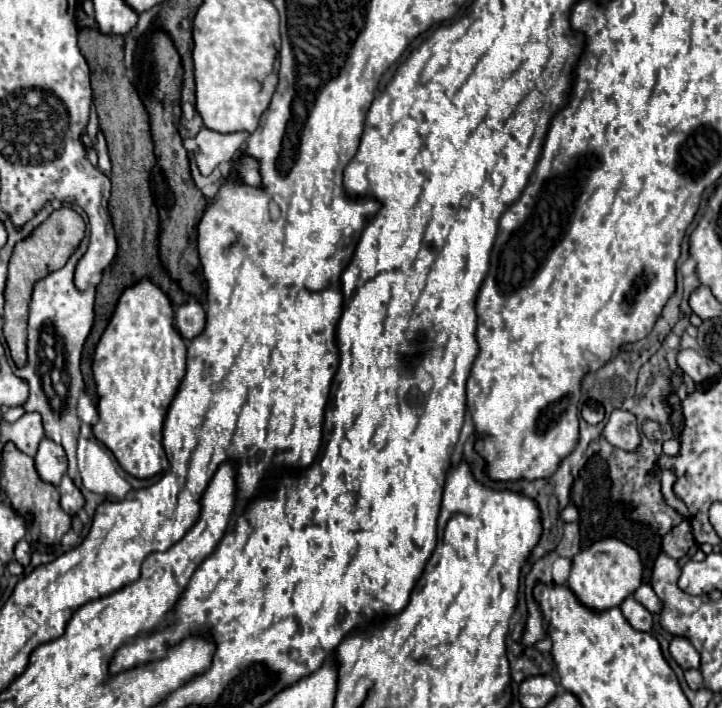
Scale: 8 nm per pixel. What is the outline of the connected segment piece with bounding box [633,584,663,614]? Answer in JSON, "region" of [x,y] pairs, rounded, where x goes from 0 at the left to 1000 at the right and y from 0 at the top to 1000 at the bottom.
{"region":[[[888,825],[882,833],[880,833],[880,847],[888,850],[902,867],[913,867],[918,862],[918,850],[913,847],[913,842],[904,836],[904,831],[899,825]]]}

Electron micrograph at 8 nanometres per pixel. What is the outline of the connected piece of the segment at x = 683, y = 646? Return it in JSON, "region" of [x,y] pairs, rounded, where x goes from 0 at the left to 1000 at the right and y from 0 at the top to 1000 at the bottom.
{"region":[[[932,901],[929,910],[927,910],[927,921],[929,921],[929,929],[946,946],[968,944],[968,924],[965,924],[965,918],[960,915],[960,910],[952,901]]]}

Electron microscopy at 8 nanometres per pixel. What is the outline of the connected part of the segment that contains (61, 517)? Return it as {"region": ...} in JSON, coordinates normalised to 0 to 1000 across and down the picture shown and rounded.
{"region":[[[10,624],[4,633],[1,669],[10,678],[10,703],[15,706],[18,718],[26,726],[35,726],[35,723],[46,726],[46,746],[40,746],[46,763],[54,763],[62,768],[79,768],[84,757],[98,746],[98,729],[82,715],[82,692],[73,684],[65,684],[54,675],[48,664],[48,650],[32,641],[29,636],[24,636],[18,624]]]}

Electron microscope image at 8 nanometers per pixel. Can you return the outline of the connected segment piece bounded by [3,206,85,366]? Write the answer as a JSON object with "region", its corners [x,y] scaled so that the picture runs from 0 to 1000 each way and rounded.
{"region":[[[84,291],[76,299],[68,302],[62,314],[57,314],[43,333],[26,339],[18,350],[18,362],[12,367],[12,387],[10,387],[10,401],[7,401],[7,441],[4,441],[4,475],[10,480],[10,489],[15,494],[15,506],[21,508],[24,517],[32,517],[37,508],[37,432],[43,424],[43,410],[46,401],[57,393],[65,390],[68,384],[87,379],[96,362],[104,356],[109,347],[112,336],[118,333],[118,314],[115,308],[96,291]]]}

